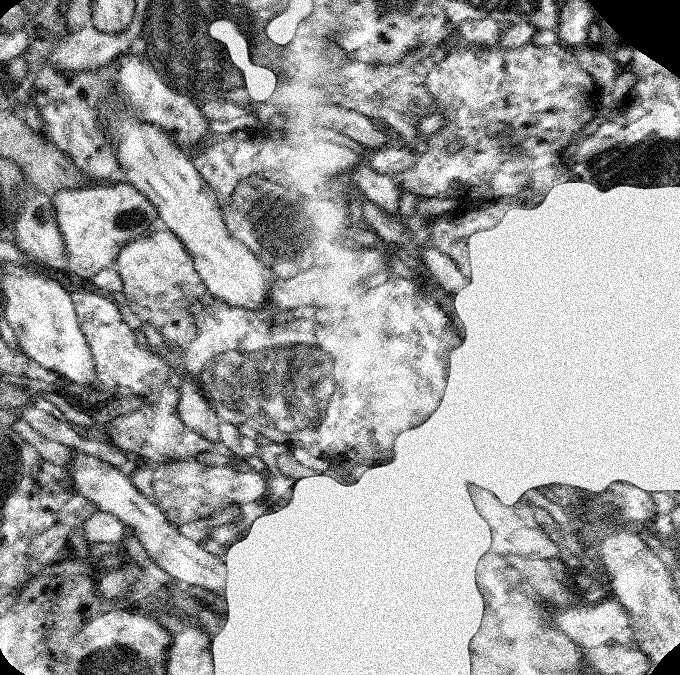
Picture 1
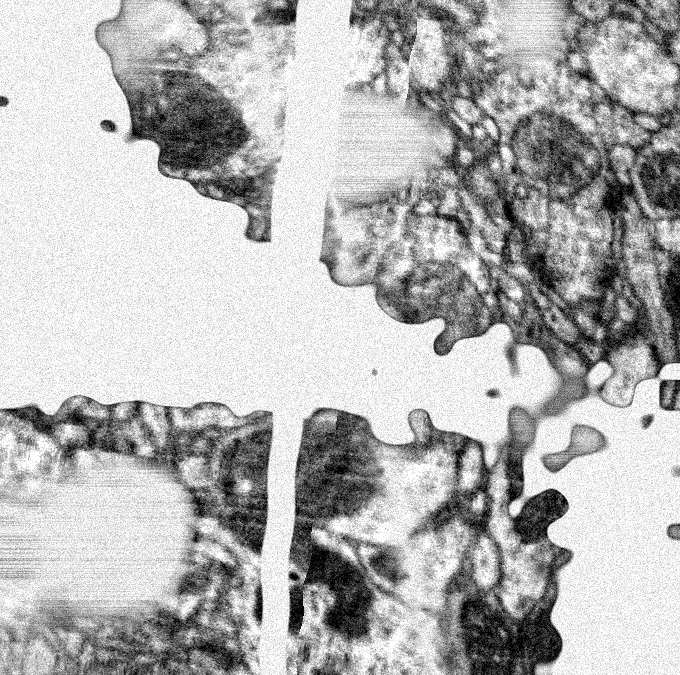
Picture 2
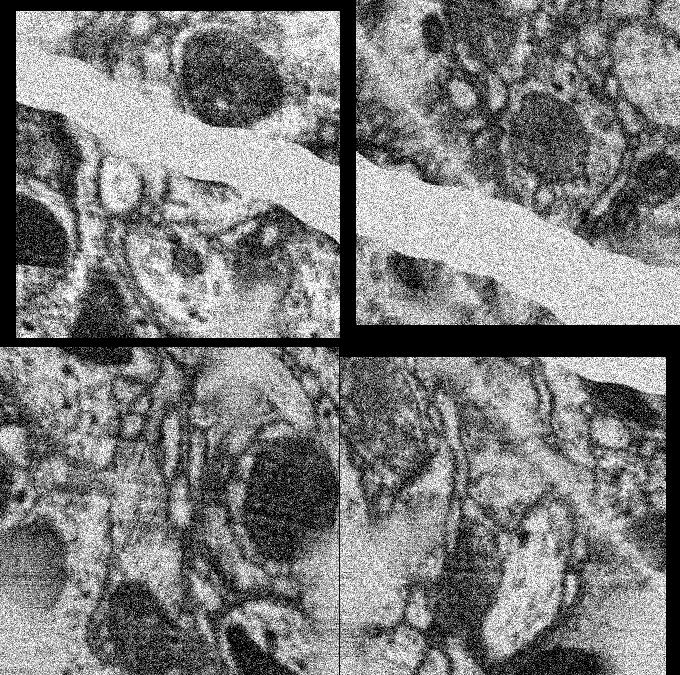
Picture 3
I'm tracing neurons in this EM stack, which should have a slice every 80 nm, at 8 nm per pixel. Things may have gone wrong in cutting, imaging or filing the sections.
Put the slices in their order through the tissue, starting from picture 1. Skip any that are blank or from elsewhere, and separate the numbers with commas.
1, 3, 2

